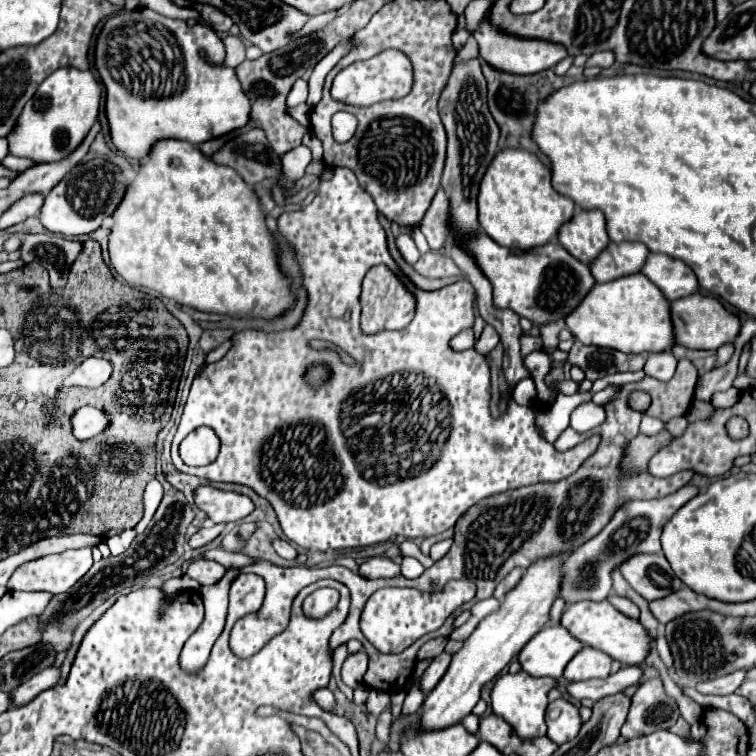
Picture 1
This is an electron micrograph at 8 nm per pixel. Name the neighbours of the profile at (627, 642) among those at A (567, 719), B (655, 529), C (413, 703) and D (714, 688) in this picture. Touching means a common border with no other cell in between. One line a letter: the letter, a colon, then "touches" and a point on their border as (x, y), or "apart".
A: apart
B: touches (586, 599)
C: apart
D: apart

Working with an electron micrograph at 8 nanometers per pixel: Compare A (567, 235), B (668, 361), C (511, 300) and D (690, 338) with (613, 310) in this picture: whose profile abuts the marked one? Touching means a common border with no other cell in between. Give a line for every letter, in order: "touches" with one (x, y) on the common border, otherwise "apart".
A: apart
B: touches (661, 353)
C: touches (580, 302)
D: touches (673, 324)

